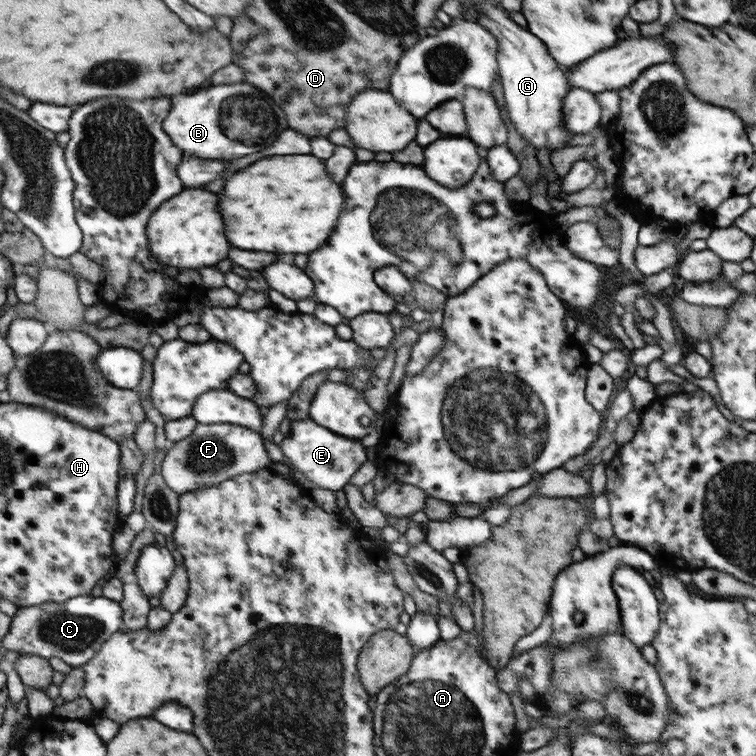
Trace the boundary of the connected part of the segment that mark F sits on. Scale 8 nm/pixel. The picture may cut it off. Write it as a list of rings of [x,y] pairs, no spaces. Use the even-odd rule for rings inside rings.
[[[200,423],[191,436],[168,445],[161,473],[167,485],[182,495],[219,486],[240,474],[267,469],[269,464],[264,438],[256,430],[239,425]]]

